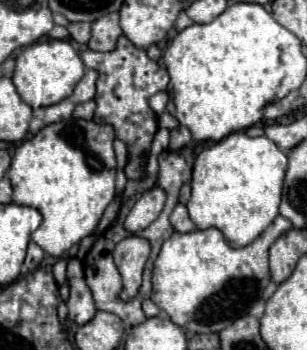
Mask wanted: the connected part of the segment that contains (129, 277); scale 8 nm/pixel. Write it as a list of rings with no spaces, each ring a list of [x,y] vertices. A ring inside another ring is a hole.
[[[128,236],[128,238],[124,238],[122,242],[116,244],[114,262],[116,262],[116,266],[122,274],[122,284],[124,284],[124,288],[120,292],[120,300],[132,300],[132,298],[138,296],[138,290],[142,286],[142,270],[144,270],[148,256],[150,256],[150,242],[142,236]]]

